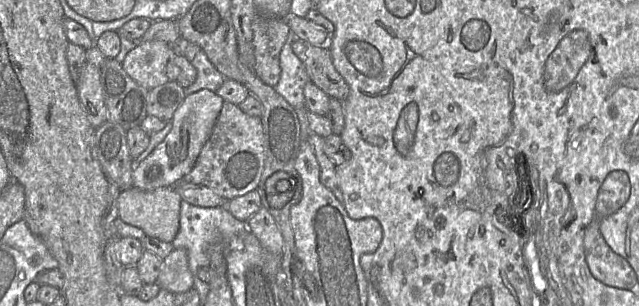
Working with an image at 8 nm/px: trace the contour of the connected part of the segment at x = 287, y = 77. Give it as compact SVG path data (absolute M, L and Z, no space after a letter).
M290 29L280 52L280 80L274 89L294 108L305 108L304 86L310 81L301 60L292 50L296 36Z

